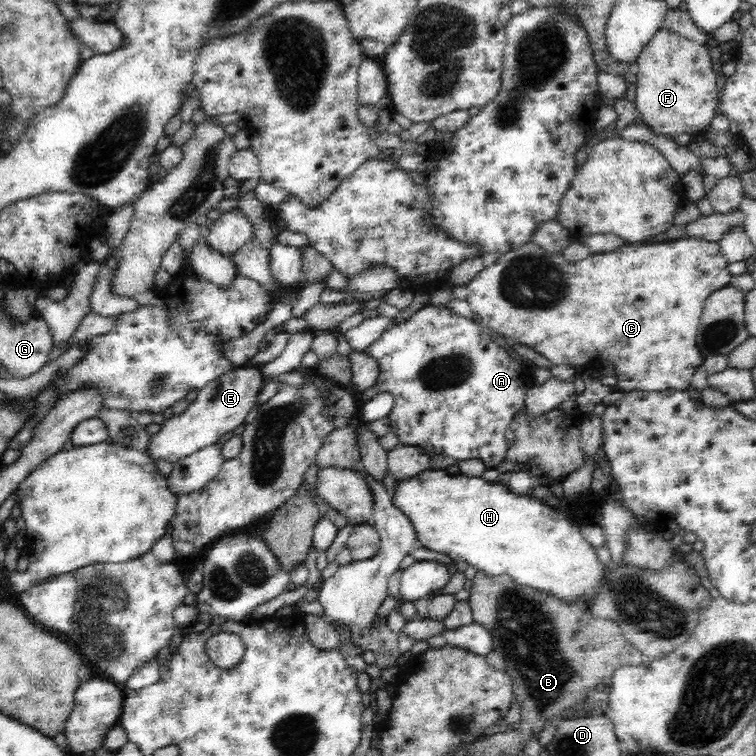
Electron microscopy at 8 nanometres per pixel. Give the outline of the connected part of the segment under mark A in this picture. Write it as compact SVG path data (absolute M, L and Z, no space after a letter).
M427 304L408 320L388 327L365 351L378 361L379 375L369 389L362 391L360 398L368 402L382 392L394 397L387 417L390 431L398 436L400 444L423 448L431 457L444 454L456 461L484 456L490 469L504 462L508 446L506 430L522 408L526 391L532 385L531 366L514 360L484 331L482 324L462 317L448 307Z

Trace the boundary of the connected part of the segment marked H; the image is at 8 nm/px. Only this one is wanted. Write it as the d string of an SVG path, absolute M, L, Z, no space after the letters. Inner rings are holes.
M430 468L397 482L391 500L394 508L414 525L414 534L422 546L447 554L456 562L465 560L489 575L507 574L518 584L553 594L565 602L580 598L589 602L598 586L602 586L606 565L598 561L596 549L582 535L581 526L565 510L543 504L533 494L516 494L507 486L482 477Z

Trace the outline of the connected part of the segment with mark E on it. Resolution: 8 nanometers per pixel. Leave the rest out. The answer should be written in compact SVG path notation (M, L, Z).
M242 366L229 370L228 373L221 374L220 377L210 381L208 385L203 386L197 392L196 399L189 404L189 407L181 415L173 415L161 423L162 430L150 438L145 452L154 461L160 460L160 458L167 460L169 468L171 468L178 460L182 460L182 458L186 458L186 456L190 456L202 448L216 444L216 441L223 435L234 431L240 424L243 424L246 414L255 405L256 397L264 386L262 377L263 373L257 367Z

